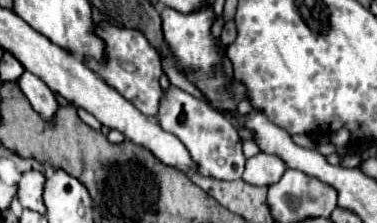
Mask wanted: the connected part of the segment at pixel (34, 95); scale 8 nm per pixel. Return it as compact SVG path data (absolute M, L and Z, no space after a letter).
M27 70L19 76L17 84L19 84L19 88L23 90L23 94L29 98L31 106L33 106L45 120L51 120L53 114L55 114L55 110L59 108L59 102L55 100L55 96L53 96L53 92L47 88L47 84L45 84L39 76L35 76L35 74L27 72Z

